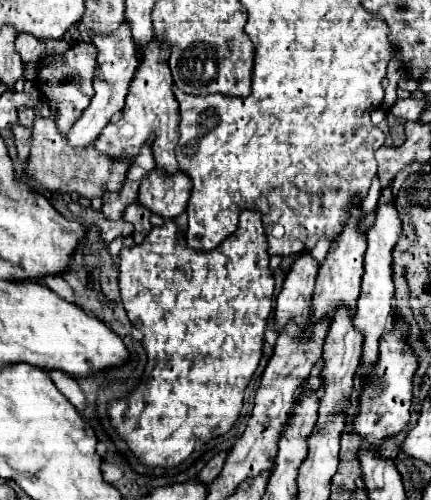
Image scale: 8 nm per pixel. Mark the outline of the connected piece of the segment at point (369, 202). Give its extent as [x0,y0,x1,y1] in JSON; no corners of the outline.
[362,176,382,214]

